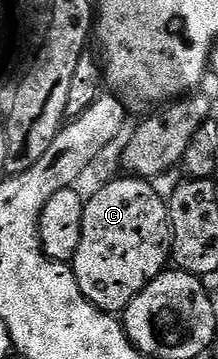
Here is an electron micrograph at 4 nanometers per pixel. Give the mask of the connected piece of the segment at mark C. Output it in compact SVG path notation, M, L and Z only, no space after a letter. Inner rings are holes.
M143 178L111 180L83 205L81 246L73 261L81 294L94 308L122 313L168 267L171 260L171 213L154 183Z

